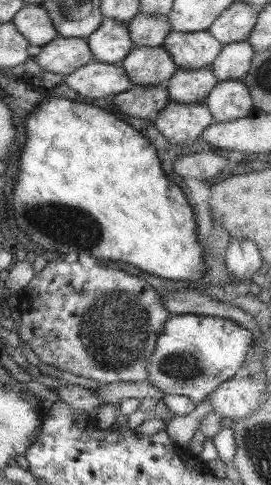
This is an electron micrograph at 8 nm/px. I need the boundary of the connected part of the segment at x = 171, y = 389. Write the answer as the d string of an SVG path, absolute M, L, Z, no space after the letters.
M193 313L170 314L162 324L154 351L147 360L147 380L163 396L187 396L197 405L221 382L233 378L235 372L241 369L250 340L250 331L225 317Z

